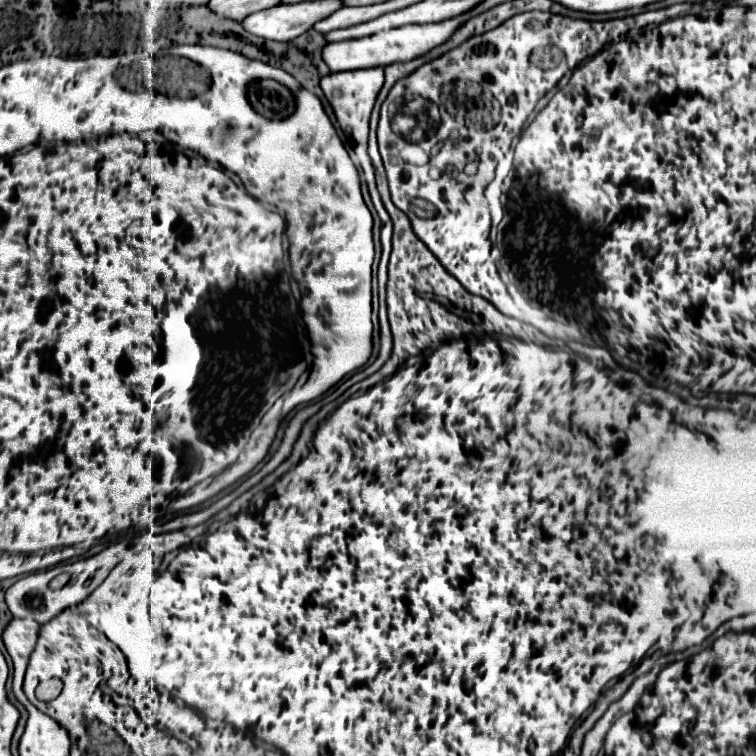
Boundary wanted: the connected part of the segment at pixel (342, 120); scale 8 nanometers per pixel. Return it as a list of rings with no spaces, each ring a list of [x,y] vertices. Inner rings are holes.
[[[382,68],[336,72],[336,74],[328,74],[322,78],[320,86],[324,90],[324,96],[330,102],[330,106],[334,108],[336,120],[352,144],[368,144],[370,114],[372,114],[372,108],[374,108],[374,102],[376,102],[376,96],[378,96],[382,84],[384,84]]]

